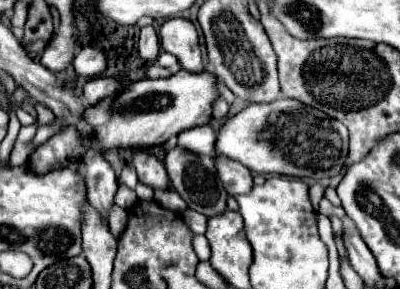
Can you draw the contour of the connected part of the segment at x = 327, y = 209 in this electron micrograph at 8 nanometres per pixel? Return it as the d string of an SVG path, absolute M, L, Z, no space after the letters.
M326 198L322 199L319 204L319 212L326 215L345 216L346 213L342 207L336 207Z

